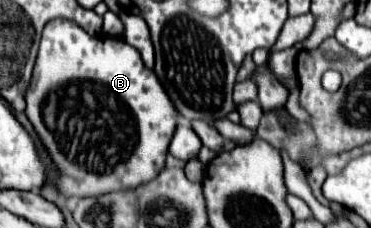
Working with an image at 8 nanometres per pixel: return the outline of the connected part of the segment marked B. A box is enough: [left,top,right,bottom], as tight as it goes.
[25,19,179,197]

